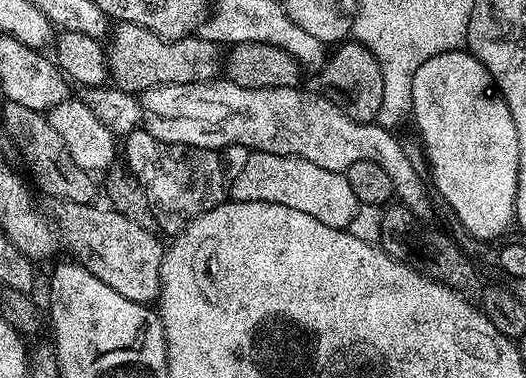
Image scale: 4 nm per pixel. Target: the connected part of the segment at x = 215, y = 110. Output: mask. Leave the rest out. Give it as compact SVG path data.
M213 78L211 80L203 80L202 82L198 82L197 84L159 84L157 88L147 88L145 92L139 93L138 99L140 101L140 118L143 124L143 127L148 129L148 132L154 137L158 138L162 142L166 142L167 144L189 144L190 146L194 146L195 148L219 148L221 150L228 148L232 144L241 144L243 148L249 149L249 150L255 150L258 152L269 152L270 154L282 154L283 156L297 156L298 158L306 158L310 162L314 162L314 166L322 166L322 170L334 170L335 172L342 172L347 173L347 170L350 166L354 166L354 162L358 162L359 160L365 160L366 162L378 162L378 166L382 166L382 170L386 170L386 174L390 174L390 182L392 183L392 190L395 196L395 199L399 201L399 203L403 204L405 208L409 208L415 214L417 221L424 222L427 220L424 220L428 216L428 211L432 208L432 200L430 197L428 197L428 188L429 185L426 183L424 185L424 180L422 177L420 177L420 172L418 169L416 169L416 164L414 161L411 160L410 157L408 157L408 152L406 149L403 148L402 145L400 145L400 140L393 134L389 129L384 128L380 125L379 122L373 122L370 124L359 124L358 122L354 122L352 119L348 117L347 114L345 114L342 110L338 110L338 106L334 106L334 102L330 102L328 99L325 98L324 95L322 95L319 91L316 92L303 92L303 87L297 86L295 88L263 88L262 90L250 90L249 88L243 88L242 86L238 86L237 84L231 84L227 78Z

